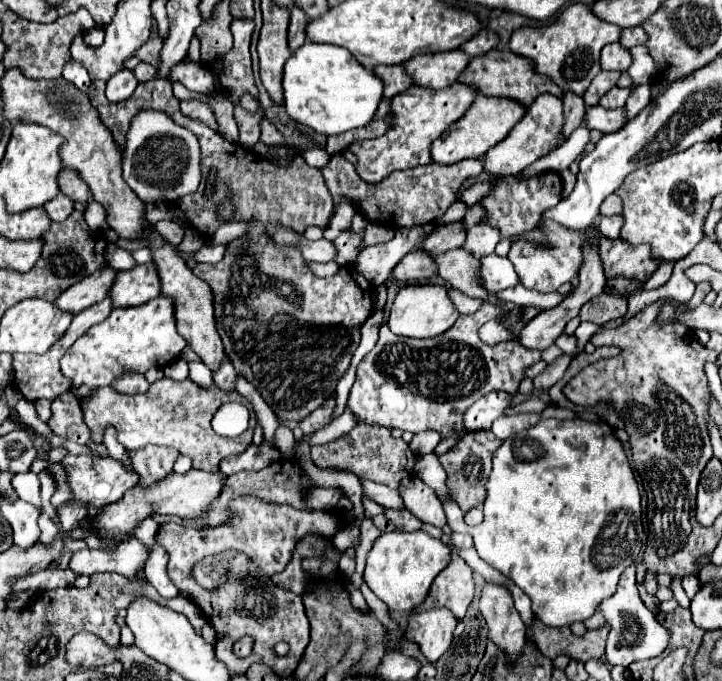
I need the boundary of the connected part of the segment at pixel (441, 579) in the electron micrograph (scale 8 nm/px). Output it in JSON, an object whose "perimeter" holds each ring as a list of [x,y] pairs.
{"perimeter":[[[453,553],[451,563],[435,577],[431,591],[419,609],[447,607],[457,619],[463,619],[473,595],[473,571],[457,553]]]}

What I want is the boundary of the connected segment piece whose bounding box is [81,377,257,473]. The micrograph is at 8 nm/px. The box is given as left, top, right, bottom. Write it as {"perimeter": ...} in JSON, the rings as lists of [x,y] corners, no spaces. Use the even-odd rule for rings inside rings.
{"perimeter":[[[167,377],[151,383],[149,391],[143,395],[123,395],[113,387],[99,387],[87,399],[81,399],[81,409],[87,427],[91,427],[95,443],[103,443],[103,431],[111,423],[115,425],[117,439],[125,449],[141,449],[149,443],[171,445],[179,453],[189,455],[193,459],[193,469],[201,469],[207,473],[217,473],[221,459],[245,451],[251,443],[253,429],[257,423],[251,403],[247,403],[247,399],[243,399],[239,393],[223,393],[219,387],[205,391],[189,379],[173,381]],[[229,401],[243,403],[251,413],[249,429],[233,439],[221,437],[211,429],[211,419],[215,411]]]}

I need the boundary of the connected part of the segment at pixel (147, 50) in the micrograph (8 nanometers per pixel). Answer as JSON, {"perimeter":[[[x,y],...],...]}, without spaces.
{"perimeter":[[[153,26],[147,43],[137,51],[137,57],[139,57],[141,61],[145,61],[145,63],[153,65],[153,67],[159,67],[160,51],[161,39],[158,34],[157,26]]]}

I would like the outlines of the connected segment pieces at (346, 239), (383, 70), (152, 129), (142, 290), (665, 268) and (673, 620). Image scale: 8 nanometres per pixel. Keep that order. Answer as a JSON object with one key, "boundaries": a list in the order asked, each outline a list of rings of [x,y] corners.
{"boundaries":[[[[351,229],[351,233],[343,233],[343,235],[339,235],[339,237],[333,241],[335,247],[339,247],[339,255],[337,255],[335,261],[337,261],[341,267],[355,263],[357,255],[359,255],[359,245],[361,245],[361,241],[363,241],[363,235],[365,235],[365,229],[361,229],[361,231],[353,231],[353,229]]],[[[379,65],[373,69],[377,77],[383,79],[385,97],[395,97],[397,93],[409,89],[411,83],[411,75],[407,75],[407,71],[403,71],[403,65],[395,65],[395,67],[387,67],[387,65]]],[[[141,111],[131,121],[131,129],[127,133],[123,179],[143,203],[157,203],[157,201],[171,203],[177,197],[195,193],[201,183],[199,143],[195,135],[175,125],[161,111]]],[[[153,261],[135,265],[131,271],[121,271],[111,287],[113,307],[137,307],[161,295],[159,273]]],[[[674,261],[662,263],[659,266],[659,269],[655,271],[655,273],[651,276],[651,278],[644,284],[641,289],[637,291],[632,291],[630,293],[625,293],[625,295],[621,295],[621,297],[631,297],[642,291],[655,289],[666,284],[671,277],[674,264]]],[[[679,606],[672,613],[667,613],[667,615],[658,612],[656,617],[662,625],[671,631],[671,645],[669,645],[669,649],[665,653],[669,653],[669,651],[673,651],[677,647],[687,647],[689,649],[689,657],[687,659],[693,661],[705,631],[693,625],[690,610],[682,609]]]]}

